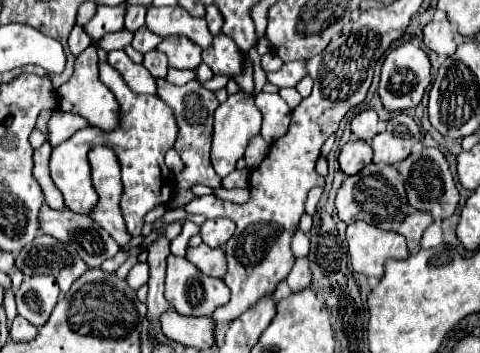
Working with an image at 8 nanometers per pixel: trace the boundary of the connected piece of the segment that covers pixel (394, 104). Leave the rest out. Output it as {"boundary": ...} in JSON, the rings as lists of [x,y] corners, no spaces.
{"boundary":[[[408,41],[408,43],[402,43],[400,47],[392,49],[388,53],[388,57],[384,59],[378,93],[388,111],[406,111],[406,109],[416,107],[422,101],[424,91],[430,85],[430,81],[432,81],[432,75],[430,75],[428,55],[420,47],[416,47]]]}

